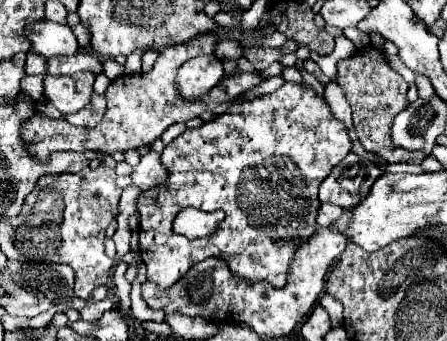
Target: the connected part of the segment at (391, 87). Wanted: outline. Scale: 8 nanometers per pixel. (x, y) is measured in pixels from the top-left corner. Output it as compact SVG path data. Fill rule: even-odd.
M369 45L363 51L357 51L353 57L341 59L337 67L339 67L337 83L347 95L347 101L353 109L353 125L357 129L359 141L363 143L367 151L373 151L375 155L383 157L389 163L417 163L419 165L425 157L429 157L427 153L411 153L401 147L393 147L391 143L391 135L389 135L391 123L395 115L409 105L407 101L409 85L397 71L389 67L383 51L377 51L377 47Z

